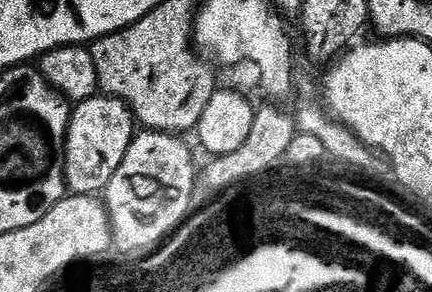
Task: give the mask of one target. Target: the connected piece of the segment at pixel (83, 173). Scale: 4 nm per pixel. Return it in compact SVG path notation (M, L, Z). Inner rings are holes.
M93 97L79 102L73 110L69 112L68 122L64 127L64 136L66 135L66 183L71 187L69 189L75 195L89 196L94 190L93 187L99 186L98 174L102 170L107 170L106 162L110 159L114 147L126 148L132 138L132 130L130 131L130 123L132 124L132 116L130 108L122 102L121 99L112 99L109 97Z

